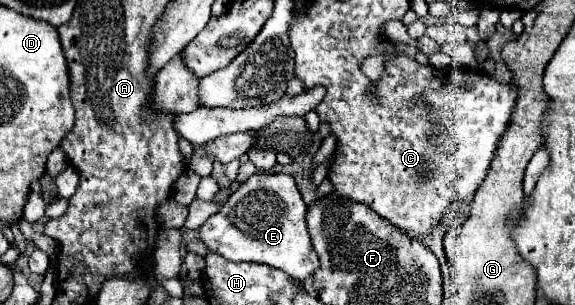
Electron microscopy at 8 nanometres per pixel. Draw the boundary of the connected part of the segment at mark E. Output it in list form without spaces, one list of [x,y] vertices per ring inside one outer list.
[[[258,170],[230,196],[230,200],[200,226],[200,240],[232,262],[260,262],[280,268],[296,280],[306,280],[318,270],[318,256],[306,228],[306,204],[288,174]]]

